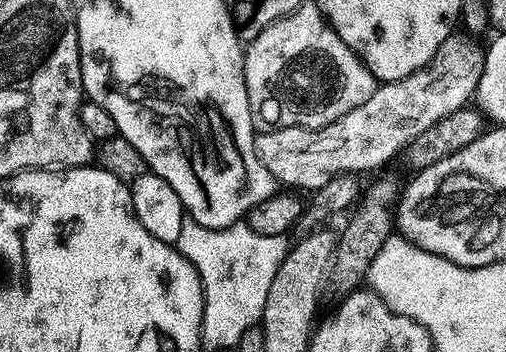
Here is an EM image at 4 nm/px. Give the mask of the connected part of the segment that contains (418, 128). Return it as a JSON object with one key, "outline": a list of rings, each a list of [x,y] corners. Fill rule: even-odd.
{"outline":[[[452,32],[443,41],[441,48],[437,48],[434,58],[417,72],[405,76],[399,82],[384,82],[376,85],[373,96],[365,100],[359,106],[355,106],[345,116],[333,120],[333,124],[311,130],[308,126],[290,126],[289,128],[263,128],[255,135],[255,151],[257,160],[265,164],[265,168],[273,175],[276,183],[284,187],[296,186],[299,190],[314,192],[321,188],[333,176],[360,172],[359,170],[375,170],[383,166],[391,157],[398,155],[413,139],[421,136],[437,120],[449,116],[453,112],[464,109],[474,99],[475,92],[479,88],[479,81],[483,78],[483,65],[487,55],[484,47],[478,46],[471,38],[459,32]]]}

